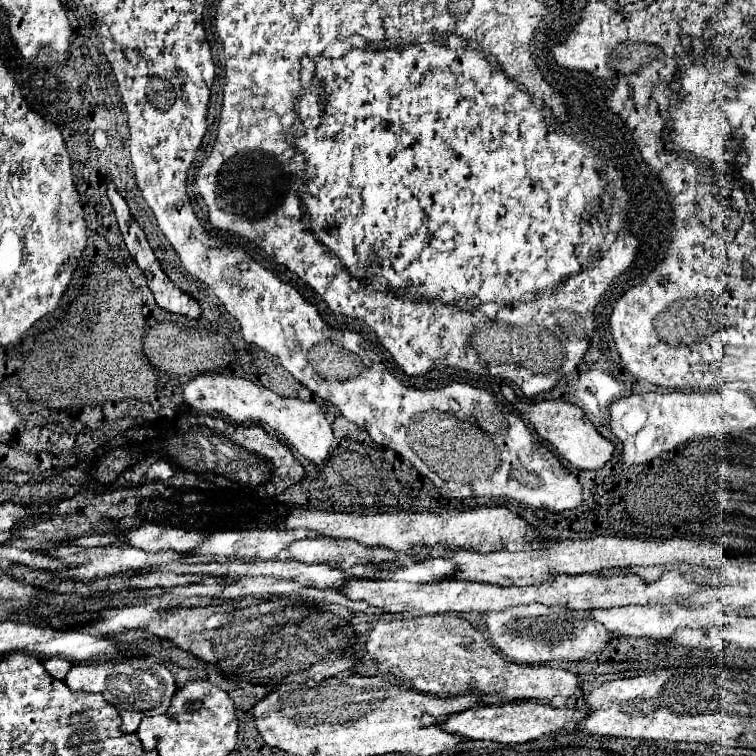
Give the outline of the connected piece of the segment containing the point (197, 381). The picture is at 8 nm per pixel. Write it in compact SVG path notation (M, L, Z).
M199 374L199 376L191 378L191 380L187 380L187 384L185 384L185 404L198 413L216 417L223 414L225 418L229 418L235 424L261 426L267 432L275 434L277 440L285 442L285 446L291 448L293 452L297 452L299 456L305 456L309 460L313 460L313 464L325 464L329 460L329 450L331 450L331 444L333 444L333 432L331 432L331 426L329 426L321 406L317 402L313 402L313 400L305 402L305 400L299 400L299 398L283 398L277 392L273 392L273 390L261 386L261 384L255 384L255 382L247 380L247 378L241 378L241 376Z

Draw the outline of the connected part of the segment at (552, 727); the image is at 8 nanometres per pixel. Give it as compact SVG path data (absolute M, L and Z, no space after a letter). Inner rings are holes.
M531 700L527 702L507 702L507 704L489 704L489 706L475 706L463 712L455 712L449 716L421 716L421 724L435 724L445 732L459 734L463 738L473 738L473 740L493 740L501 744L517 744L517 742L529 742L537 740L545 734L571 728L581 720L587 712L585 710L575 710L575 708L553 708L553 706L543 706L535 704Z

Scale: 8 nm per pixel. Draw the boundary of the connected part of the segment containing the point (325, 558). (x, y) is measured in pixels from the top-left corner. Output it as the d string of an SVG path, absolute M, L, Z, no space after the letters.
M305 538L305 540L295 540L289 548L285 548L283 556L287 560L299 560L299 562L315 562L315 564L327 564L327 566L333 566L333 568L343 568L343 572L347 574L357 574L357 568L359 568L359 576L361 578L375 578L379 574L379 568L375 566L369 566L369 562L381 562L381 560L401 560L403 568L409 568L413 564L419 564L417 560L413 560L411 556L405 556L405 554L399 554L399 552L393 552L393 550L387 550L387 548L365 548L357 542L351 542L351 540L331 540L331 538Z

